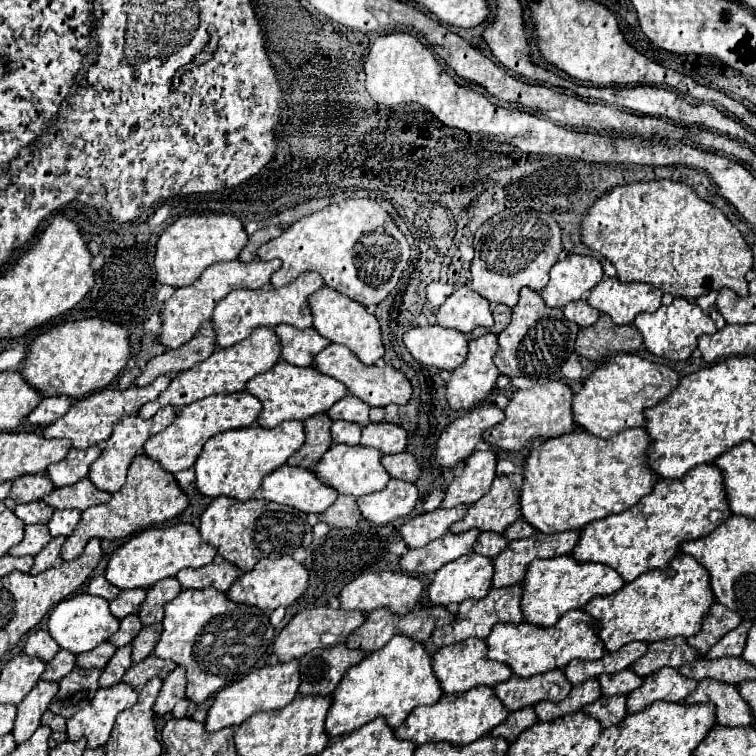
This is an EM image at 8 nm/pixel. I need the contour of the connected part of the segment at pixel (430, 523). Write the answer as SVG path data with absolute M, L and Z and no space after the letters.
M457 505L453 509L435 509L431 513L417 515L401 525L401 539L407 543L407 547L425 547L433 539L445 535L449 527L463 519L467 511L467 505Z

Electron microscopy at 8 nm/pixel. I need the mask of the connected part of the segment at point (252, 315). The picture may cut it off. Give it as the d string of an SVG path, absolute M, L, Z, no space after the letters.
M303 273L297 279L293 279L289 285L281 289L235 289L227 297L223 297L211 317L213 329L215 329L215 343L219 347L229 347L233 343L239 343L253 331L255 327L277 327L281 323L293 325L297 329L307 329L311 327L311 317L309 317L309 307L307 307L307 297L321 289L321 275L317 273Z

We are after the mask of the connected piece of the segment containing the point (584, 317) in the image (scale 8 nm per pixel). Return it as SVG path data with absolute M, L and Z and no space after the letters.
M579 299L579 301L573 301L573 303L565 305L565 307L563 307L563 315L565 315L569 321L577 323L579 327L591 327L591 325L599 319L599 313L593 311L593 309L587 305L585 299Z

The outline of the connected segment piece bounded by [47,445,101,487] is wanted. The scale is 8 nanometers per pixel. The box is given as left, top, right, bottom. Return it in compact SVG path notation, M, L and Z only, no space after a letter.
M95 445L95 447L89 447L89 449L85 449L85 451L75 451L75 449L71 449L63 461L53 463L53 465L47 469L49 481L51 481L55 487L67 487L67 485L73 485L73 483L81 481L83 477L87 477L89 467L91 467L91 463L97 459L99 453L101 453L101 449L99 449L97 445Z

